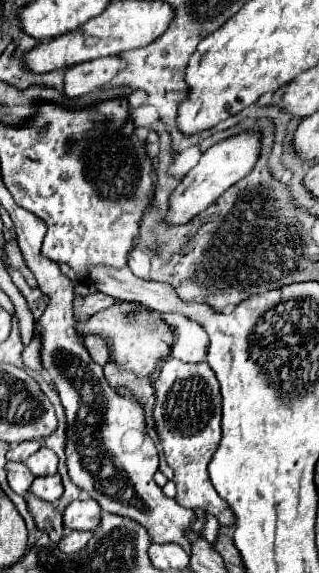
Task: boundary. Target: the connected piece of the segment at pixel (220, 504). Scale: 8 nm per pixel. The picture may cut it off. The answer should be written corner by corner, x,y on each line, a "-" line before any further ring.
169,360
161,366
159,376
149,378
149,384
155,390
155,430
159,434
165,460
175,474
175,502
179,502
183,508
199,508
207,514
213,514
221,526
233,528
233,510
217,494
207,472
207,464
221,442
221,392
215,374
205,362
191,364
183,360

